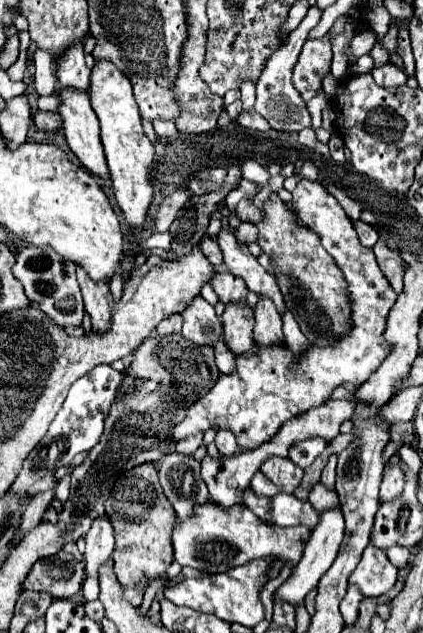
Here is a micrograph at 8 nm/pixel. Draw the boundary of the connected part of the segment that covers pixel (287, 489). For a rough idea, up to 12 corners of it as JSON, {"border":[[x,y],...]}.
{"border":[[269,457],[261,471],[283,493],[299,487],[303,469]]}

